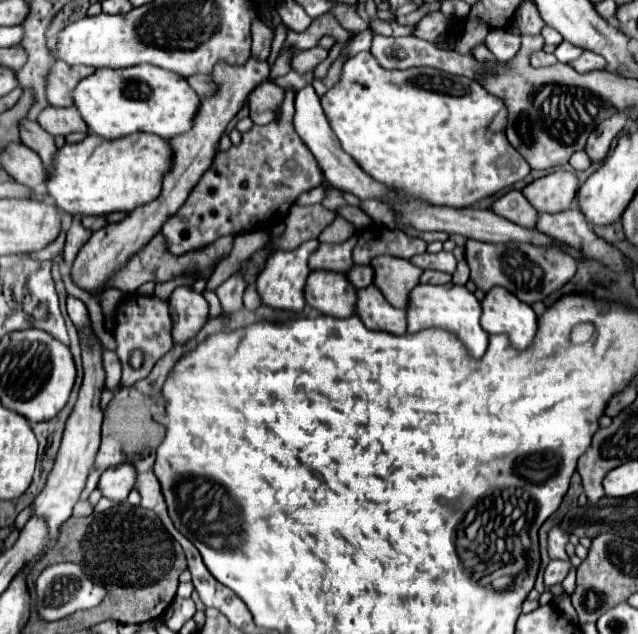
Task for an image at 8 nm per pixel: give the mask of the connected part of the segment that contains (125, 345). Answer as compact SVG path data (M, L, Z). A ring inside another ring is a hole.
M129 293L125 295L123 303L117 307L117 315L115 315L117 323L115 323L115 343L117 343L117 357L121 361L123 367L123 377L121 377L121 387L125 385L135 385L137 381L145 379L153 365L173 347L173 337L171 337L171 315L169 315L169 303L165 299L159 299L155 295L139 295L139 293ZM133 349L143 349L145 353L145 361L141 369L131 369L129 367L129 353Z

